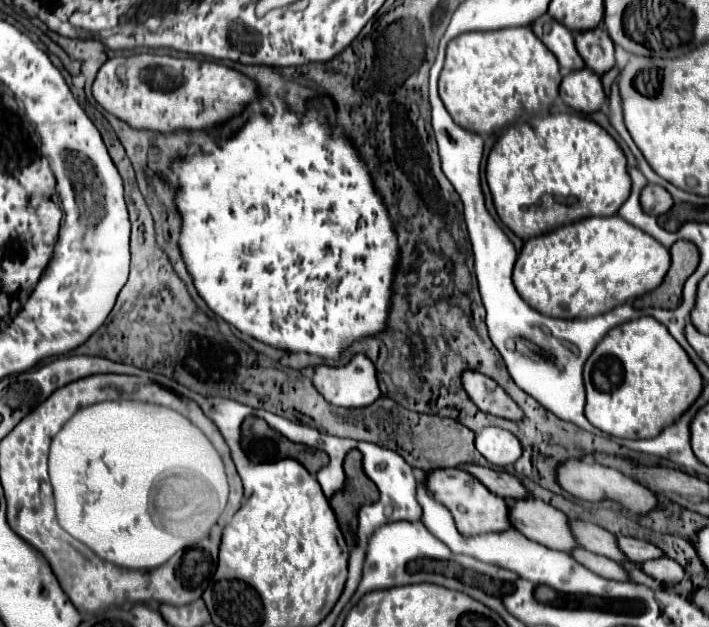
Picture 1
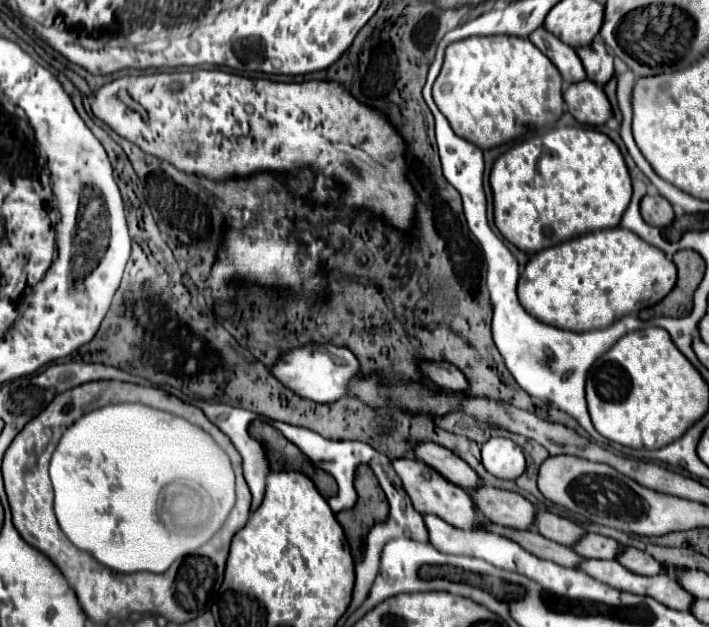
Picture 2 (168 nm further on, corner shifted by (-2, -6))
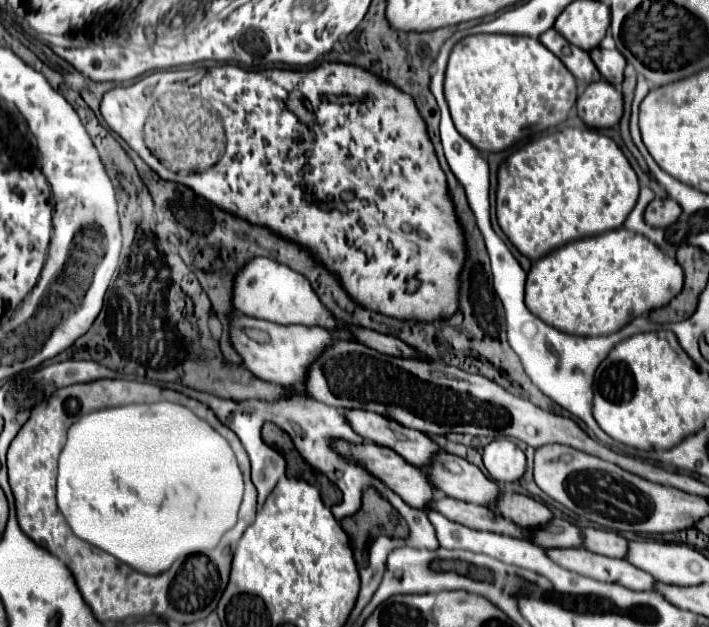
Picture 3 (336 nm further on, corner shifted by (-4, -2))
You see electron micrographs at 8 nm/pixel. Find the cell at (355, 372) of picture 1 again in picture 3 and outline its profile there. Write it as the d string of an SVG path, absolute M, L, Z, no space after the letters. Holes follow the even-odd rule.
M236 312L236 320L230 324L230 344L242 358L244 368L248 368L254 376L280 386L302 386L308 364L320 350L332 344L332 334L318 326L282 326Z

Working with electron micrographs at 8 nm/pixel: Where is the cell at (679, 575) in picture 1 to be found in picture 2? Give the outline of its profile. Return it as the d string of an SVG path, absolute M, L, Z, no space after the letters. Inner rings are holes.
M624 548L624 552L618 556L618 562L622 562L628 570L642 574L642 576L656 576L662 574L662 564L656 562L650 554L636 550L636 548Z

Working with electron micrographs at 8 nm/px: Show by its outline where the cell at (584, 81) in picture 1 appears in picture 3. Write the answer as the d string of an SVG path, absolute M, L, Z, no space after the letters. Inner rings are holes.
M606 80L590 84L576 102L578 116L590 128L612 128L620 122L624 112L622 92L618 92Z

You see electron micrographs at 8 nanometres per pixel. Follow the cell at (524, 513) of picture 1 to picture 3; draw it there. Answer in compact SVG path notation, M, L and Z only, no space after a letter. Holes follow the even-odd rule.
M444 450L436 458L436 464L424 468L424 472L438 492L456 500L488 506L500 496L498 486L486 478L478 466Z

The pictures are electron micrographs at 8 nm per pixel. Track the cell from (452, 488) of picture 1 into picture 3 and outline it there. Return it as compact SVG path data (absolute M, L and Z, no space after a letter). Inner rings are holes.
M336 440L336 452L340 452L340 456L356 456L356 460L360 460L360 464L364 464L364 468L368 468L368 472L372 472L374 478L378 478L380 482L384 482L394 494L398 494L406 504L410 504L412 508L426 508L428 502L432 500L432 492L434 488L430 486L426 474L408 464L406 460L402 460L396 452L392 452L390 448L372 444L372 442L364 442L364 444L356 444L356 448L352 448L352 444L344 444L344 440Z

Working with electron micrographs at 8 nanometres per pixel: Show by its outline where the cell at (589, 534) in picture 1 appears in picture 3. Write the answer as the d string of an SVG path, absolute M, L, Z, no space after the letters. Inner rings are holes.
M504 492L494 510L498 510L502 516L508 516L508 520L516 520L516 524L522 528L538 528L552 518L552 512L544 504L516 492Z

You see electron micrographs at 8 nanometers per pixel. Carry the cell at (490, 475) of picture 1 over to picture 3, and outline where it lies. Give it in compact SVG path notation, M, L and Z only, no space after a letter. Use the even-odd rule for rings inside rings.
M346 410L344 418L348 420L348 424L352 424L352 428L356 428L356 434L364 436L364 440L392 448L398 456L402 456L404 460L408 460L410 464L414 464L416 468L424 468L432 462L432 456L440 450L426 434L412 430L412 428L404 428L402 424L396 424L394 420L388 420L386 416L376 416L376 412L360 412L360 410Z

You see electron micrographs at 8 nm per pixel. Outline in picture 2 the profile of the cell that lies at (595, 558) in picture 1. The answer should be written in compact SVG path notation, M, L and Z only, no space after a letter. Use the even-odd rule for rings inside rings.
M486 524L484 526L486 530L490 532L498 532L514 542L518 542L520 546L524 546L528 552L536 554L538 558L546 558L550 562L556 562L560 566L566 566L566 568L578 568L580 562L584 560L582 556L578 556L578 552L574 552L572 548L568 546L562 546L558 542L552 542L552 540L546 540L542 534L534 532L534 530L526 530L526 532L518 532L518 530L512 530L512 528L502 528L502 526L496 526L496 524Z

